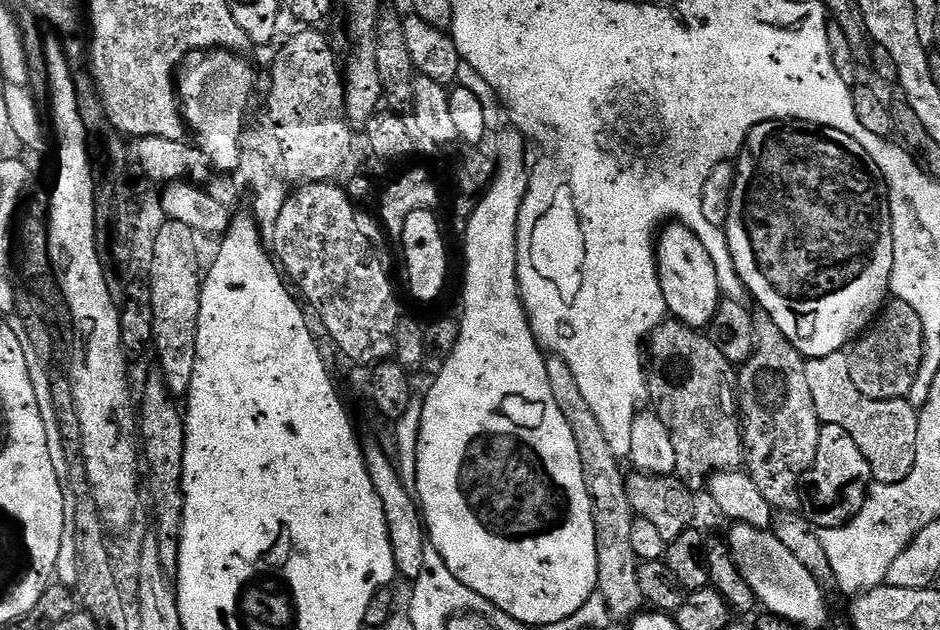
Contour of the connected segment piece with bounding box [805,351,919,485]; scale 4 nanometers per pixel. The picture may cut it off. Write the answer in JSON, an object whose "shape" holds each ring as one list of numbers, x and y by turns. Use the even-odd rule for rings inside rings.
{"shape":[[845,351,824,355,818,359,807,359,805,364,806,382,809,383,821,425,839,426,850,434,863,456,870,462,872,477,877,483,890,485,902,482,912,472,916,462,917,407,906,398,866,398,854,386]]}

